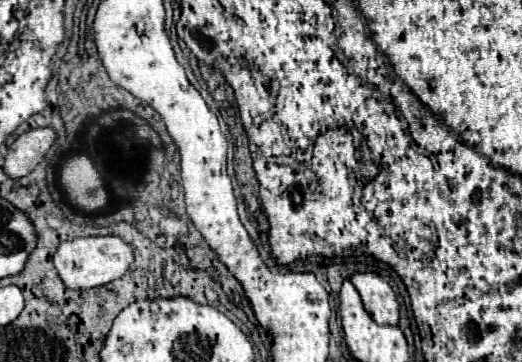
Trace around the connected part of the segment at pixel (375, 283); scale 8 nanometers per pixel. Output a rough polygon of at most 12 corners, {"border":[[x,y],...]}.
{"border":[[376,272],[352,278],[366,312],[378,324],[398,324],[398,300]]}

